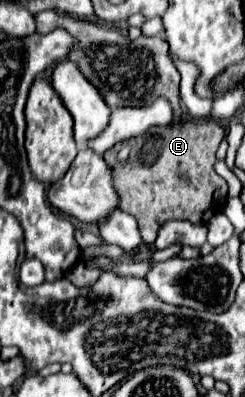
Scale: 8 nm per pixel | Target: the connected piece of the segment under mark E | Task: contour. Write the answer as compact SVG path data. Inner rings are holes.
M211 118L181 120L179 124L171 124L171 126L153 126L143 138L149 138L155 142L155 152L151 150L149 154L145 146L141 150L141 162L135 164L131 172L127 171L131 167L127 165L128 162L117 160L117 153L122 144L116 144L111 150L105 151L105 160L109 160L109 164L115 166L113 183L121 198L119 208L137 218L141 228L141 238L147 246L155 242L159 228L169 220L191 218L191 222L195 224L201 224L201 222L205 224L215 214L221 214L225 210L227 182L221 176L217 176L217 182L215 182L215 168L213 168L215 152L223 142L225 134L227 130ZM169 182L173 186L173 192L179 192L179 194L169 194ZM215 192L217 192L217 200L215 200Z

